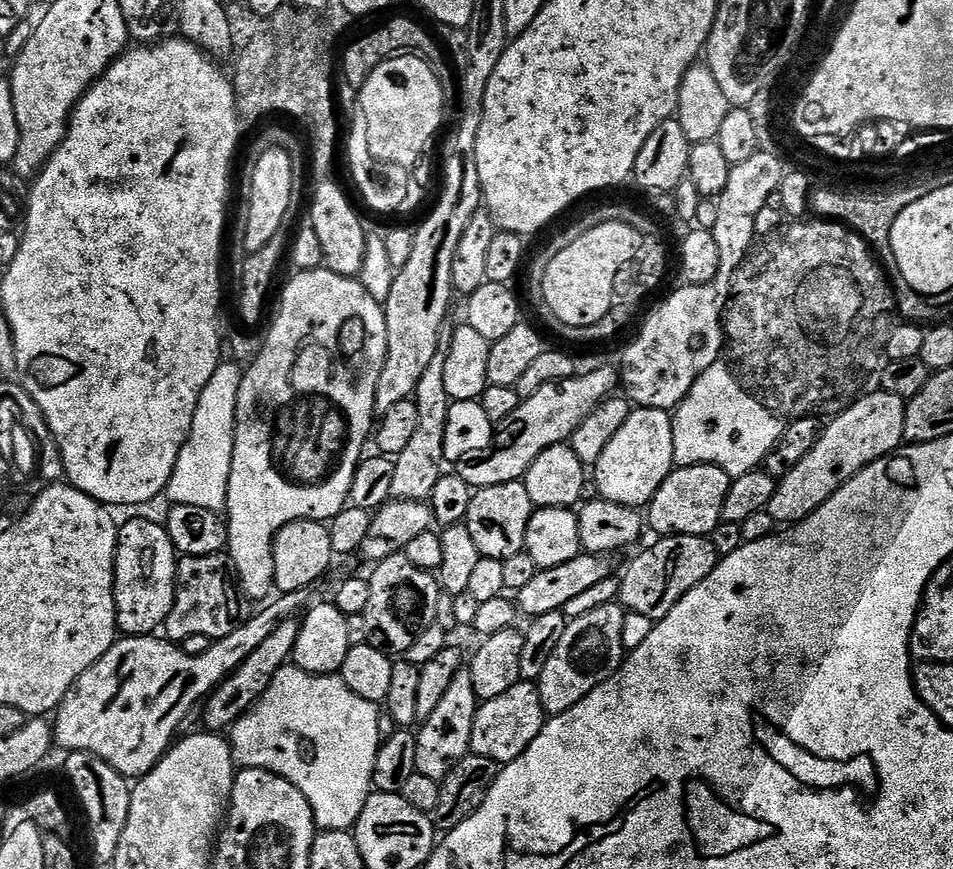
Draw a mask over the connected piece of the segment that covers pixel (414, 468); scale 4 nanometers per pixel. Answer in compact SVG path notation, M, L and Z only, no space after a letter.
M445 322L438 334L438 352L431 359L430 366L426 366L426 374L422 374L422 382L418 382L416 387L414 399L418 406L418 430L414 430L409 444L406 445L406 450L402 450L402 454L395 457L394 482L392 483L392 496L395 499L427 501L442 474L440 464L445 463L444 426L450 403L446 394L444 366L446 364L446 352L450 350L453 331L453 325Z

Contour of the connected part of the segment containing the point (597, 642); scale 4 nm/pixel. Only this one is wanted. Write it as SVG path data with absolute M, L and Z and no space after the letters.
M613 602L598 606L598 610L590 610L565 623L562 638L558 638L558 646L554 646L554 654L550 654L538 681L545 713L570 710L582 702L590 690L606 682L620 669L626 659L622 646L622 622L625 615L619 603Z

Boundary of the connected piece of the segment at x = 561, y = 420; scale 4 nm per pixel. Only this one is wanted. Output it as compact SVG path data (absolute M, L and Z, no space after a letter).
M596 368L593 372L577 374L559 384L542 386L533 396L525 396L520 401L518 410L510 414L502 423L495 425L494 435L488 449L467 460L458 460L454 464L455 475L462 478L473 490L498 486L515 480L523 481L530 462L555 444L571 441L574 430L582 424L587 416L613 395L618 384L615 371L608 368Z

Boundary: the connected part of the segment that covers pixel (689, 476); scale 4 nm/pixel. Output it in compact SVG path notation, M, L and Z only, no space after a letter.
M695 464L694 466L673 467L672 472L658 486L658 492L646 506L647 527L662 536L702 536L708 538L711 532L721 524L722 502L730 490L733 477L713 464Z

